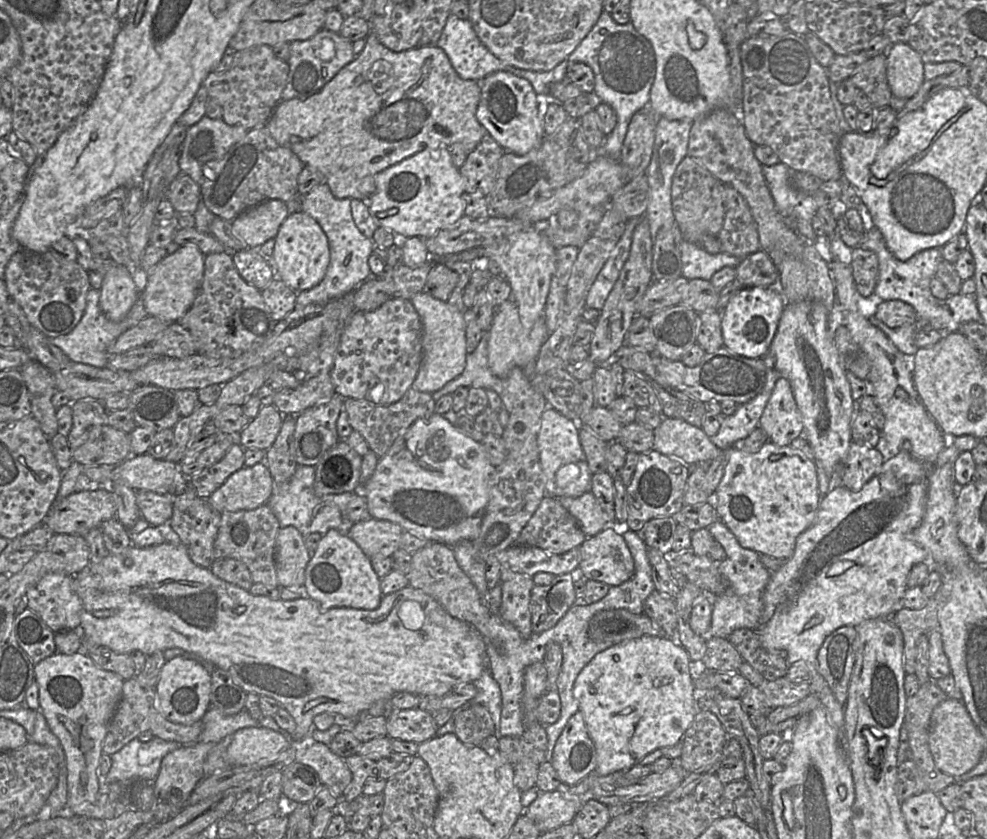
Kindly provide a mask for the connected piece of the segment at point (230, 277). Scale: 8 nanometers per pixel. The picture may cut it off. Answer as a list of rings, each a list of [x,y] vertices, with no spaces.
[[[230,252],[205,257],[204,276],[195,301],[179,321],[195,338],[200,355],[234,359],[264,343],[277,324],[264,302],[261,291],[248,284],[237,271]]]

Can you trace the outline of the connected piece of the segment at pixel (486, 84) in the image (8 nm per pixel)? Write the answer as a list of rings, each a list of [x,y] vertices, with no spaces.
[[[498,71],[479,80],[481,89],[476,118],[486,132],[506,152],[524,155],[538,148],[545,136],[543,128],[542,97],[536,94],[532,85],[524,78],[512,73]]]

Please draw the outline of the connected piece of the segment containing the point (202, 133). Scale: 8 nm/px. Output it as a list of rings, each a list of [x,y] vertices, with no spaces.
[[[204,115],[187,128],[179,159],[180,171],[191,177],[199,186],[203,182],[203,166],[225,156],[230,148],[248,132],[243,126],[228,125],[223,119]]]

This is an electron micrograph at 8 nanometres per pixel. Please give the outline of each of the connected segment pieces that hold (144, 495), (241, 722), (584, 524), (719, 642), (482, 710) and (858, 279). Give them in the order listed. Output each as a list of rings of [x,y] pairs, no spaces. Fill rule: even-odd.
[[[149,490],[136,491],[136,502],[143,517],[150,526],[161,526],[172,516],[174,496],[158,494]]]
[[[210,707],[201,720],[203,729],[195,741],[201,743],[218,743],[242,728],[261,726],[258,720],[250,716],[247,709],[235,715],[226,715],[218,708]]]
[[[591,491],[579,497],[562,496],[556,499],[577,520],[587,538],[612,525]]]
[[[711,637],[706,645],[702,662],[708,670],[738,673],[744,659],[728,639]]]
[[[474,705],[455,719],[454,734],[466,745],[480,746],[485,738],[496,733],[492,717],[483,705]]]
[[[863,247],[852,248],[851,269],[858,292],[863,297],[874,293],[878,278],[878,257]]]

